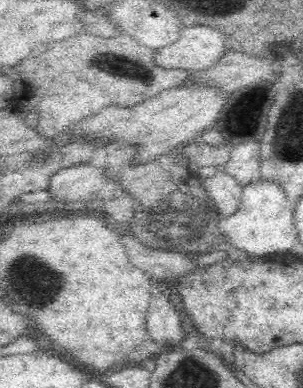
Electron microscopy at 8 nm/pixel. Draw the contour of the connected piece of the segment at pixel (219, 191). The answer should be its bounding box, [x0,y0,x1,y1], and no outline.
[203,172,243,219]

